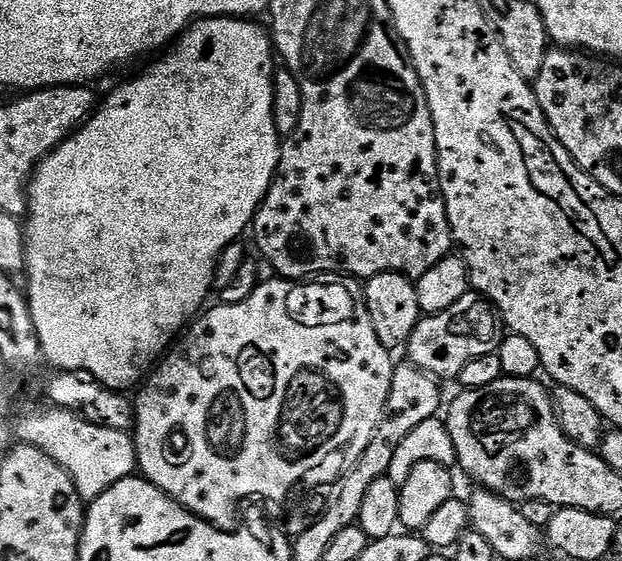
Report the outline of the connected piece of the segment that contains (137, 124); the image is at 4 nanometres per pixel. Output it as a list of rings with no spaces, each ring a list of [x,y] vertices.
[[[204,17],[187,25],[151,69],[116,86],[103,101],[101,98],[94,112],[49,155],[43,157],[31,173],[26,186],[24,214],[24,292],[30,303],[30,318],[34,320],[42,357],[50,360],[55,370],[88,371],[107,389],[133,390],[147,376],[151,366],[171,348],[175,338],[203,312],[207,304],[206,296],[214,289],[214,269],[218,266],[218,256],[224,247],[239,240],[245,229],[247,232],[251,228],[254,216],[258,214],[258,208],[262,206],[278,171],[280,138],[272,119],[276,50],[271,34],[265,28],[262,30],[258,23],[257,20],[241,17]]]

